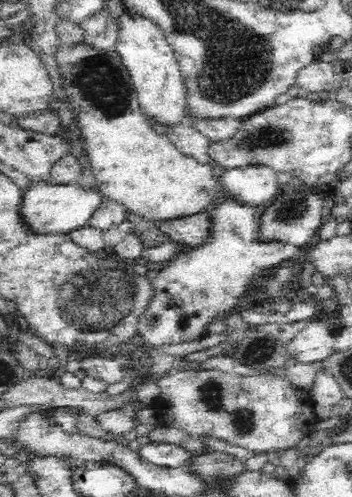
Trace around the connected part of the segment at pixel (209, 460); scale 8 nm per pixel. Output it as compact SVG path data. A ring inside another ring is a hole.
M213 452L213 454L201 454L193 456L189 462L189 471L197 471L203 481L216 481L225 477L245 471L245 463L227 452Z

